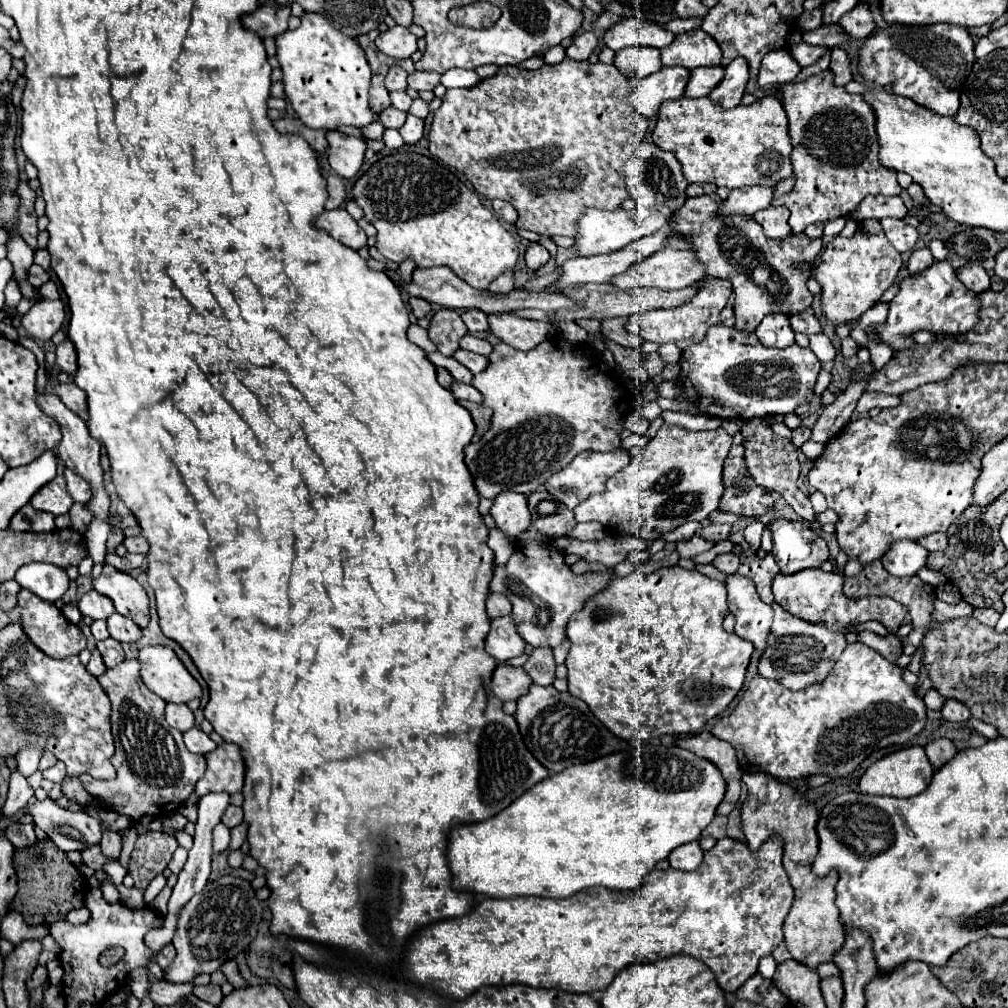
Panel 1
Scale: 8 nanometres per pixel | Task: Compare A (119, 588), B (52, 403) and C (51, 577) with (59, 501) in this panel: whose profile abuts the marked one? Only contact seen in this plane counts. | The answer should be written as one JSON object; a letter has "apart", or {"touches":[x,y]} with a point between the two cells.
{"A":"apart","B":{"touches":[63,462]},"C":"apart"}

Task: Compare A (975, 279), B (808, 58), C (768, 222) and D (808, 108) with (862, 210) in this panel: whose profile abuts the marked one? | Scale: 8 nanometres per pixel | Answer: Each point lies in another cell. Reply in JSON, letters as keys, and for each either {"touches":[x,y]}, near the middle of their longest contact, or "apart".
{"A":"apart","B":"apart","C":"apart","D":{"touches":[869,195]}}

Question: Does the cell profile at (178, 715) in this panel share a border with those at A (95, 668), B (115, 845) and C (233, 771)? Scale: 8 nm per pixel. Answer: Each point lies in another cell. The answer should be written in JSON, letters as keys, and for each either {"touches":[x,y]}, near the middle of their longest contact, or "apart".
{"A":"apart","B":"apart","C":"apart"}

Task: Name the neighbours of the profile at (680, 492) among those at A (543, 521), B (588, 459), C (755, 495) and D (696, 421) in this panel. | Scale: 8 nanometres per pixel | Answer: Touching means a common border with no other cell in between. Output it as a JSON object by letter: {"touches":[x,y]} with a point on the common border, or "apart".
{"A":{"touches":[575,516]},"B":{"touches":[605,486]},"C":{"touches":[722,478]},"D":{"touches":[691,429]}}

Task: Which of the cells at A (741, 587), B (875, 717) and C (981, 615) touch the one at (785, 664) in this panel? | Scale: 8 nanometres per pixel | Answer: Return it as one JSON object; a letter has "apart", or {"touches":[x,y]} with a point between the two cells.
{"A":{"touches":[770,627]},"B":{"touches":[807,685]},"C":"apart"}

